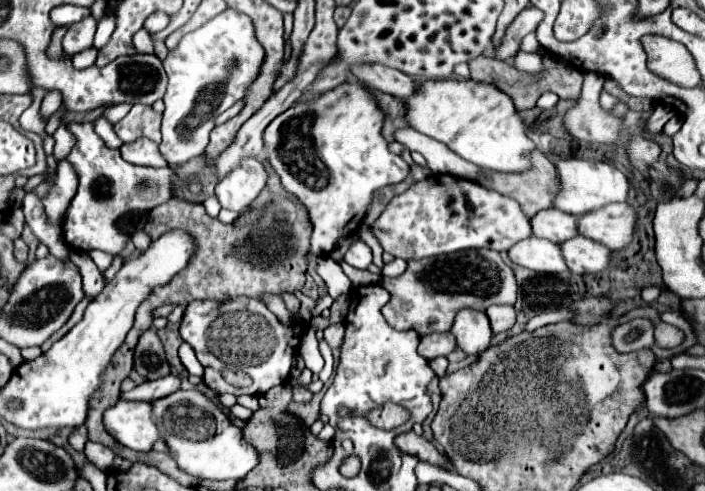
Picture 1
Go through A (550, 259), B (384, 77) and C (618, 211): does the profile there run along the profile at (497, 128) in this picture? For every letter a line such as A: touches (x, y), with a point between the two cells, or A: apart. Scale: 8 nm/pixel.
A: apart
B: touches (415, 92)
C: apart

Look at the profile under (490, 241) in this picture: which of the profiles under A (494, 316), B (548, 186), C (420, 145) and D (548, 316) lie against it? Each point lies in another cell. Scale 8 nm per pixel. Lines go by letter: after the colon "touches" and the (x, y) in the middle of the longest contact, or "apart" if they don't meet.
A: apart
B: touches (505, 196)
C: touches (455, 176)
D: apart

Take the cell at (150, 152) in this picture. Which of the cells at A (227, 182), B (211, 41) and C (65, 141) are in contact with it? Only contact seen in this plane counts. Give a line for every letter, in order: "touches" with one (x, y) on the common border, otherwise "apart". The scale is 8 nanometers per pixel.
A: apart
B: touches (162, 155)
C: apart

